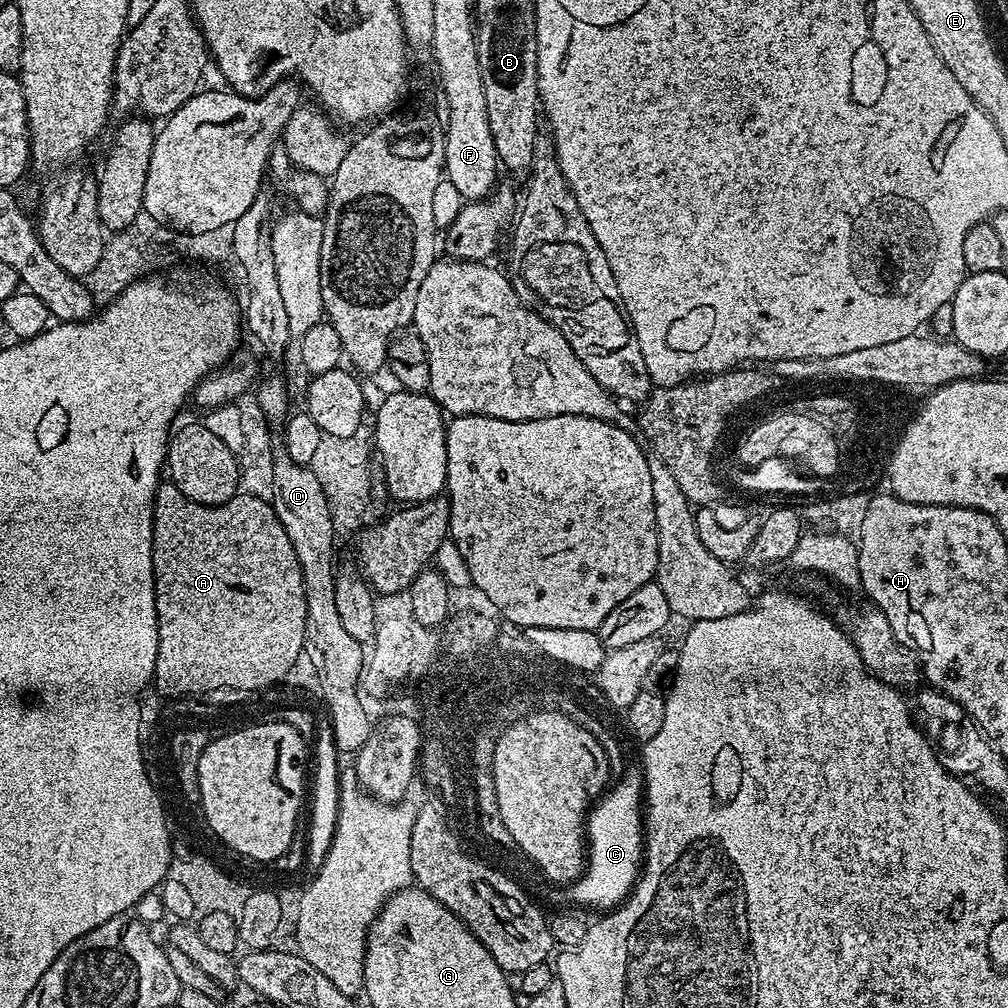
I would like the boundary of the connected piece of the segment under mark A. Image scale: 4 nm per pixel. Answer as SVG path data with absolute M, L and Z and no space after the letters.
M170 482L161 483L152 503L152 572L156 576L156 618L161 622L161 647L159 661L160 688L164 692L196 692L196 689L216 688L216 685L248 688L253 694L285 679L287 671L304 651L306 634L306 590L302 586L302 566L290 538L276 517L269 501L238 494L230 502L211 508L194 502Z

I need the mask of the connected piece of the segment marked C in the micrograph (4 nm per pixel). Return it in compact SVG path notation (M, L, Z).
M629 765L625 767L615 784L592 806L586 821L588 847L586 875L576 888L563 887L559 892L566 906L592 906L599 910L611 910L623 903L629 895L643 865L643 843L646 830L644 817L643 771Z

